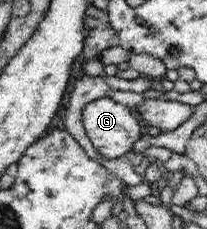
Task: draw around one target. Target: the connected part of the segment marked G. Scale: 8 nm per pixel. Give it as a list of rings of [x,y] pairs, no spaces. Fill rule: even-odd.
[[[109,97],[86,103],[81,109],[81,117],[85,135],[91,140],[95,151],[107,159],[117,159],[131,151],[135,140],[143,133],[139,116],[127,106]]]

